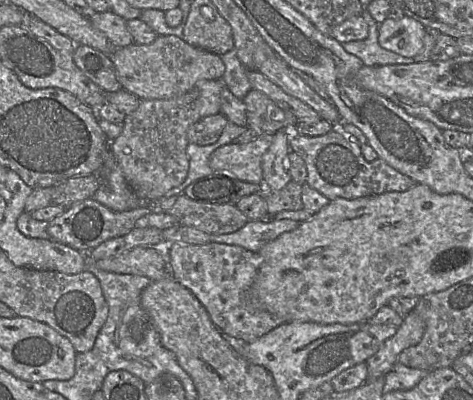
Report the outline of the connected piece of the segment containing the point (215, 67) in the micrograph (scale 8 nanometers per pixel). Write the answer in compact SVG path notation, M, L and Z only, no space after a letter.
M159 35L148 45L133 43L125 47L117 47L110 54L110 58L122 89L141 100L174 98L191 90L199 81L221 79L225 72L225 65L220 55L191 46L174 35Z

